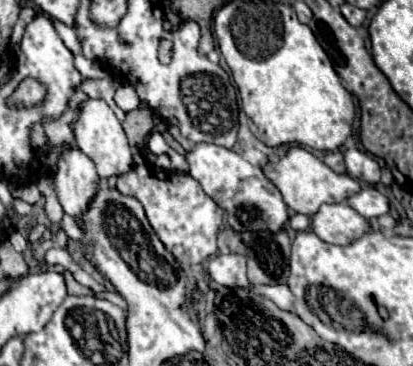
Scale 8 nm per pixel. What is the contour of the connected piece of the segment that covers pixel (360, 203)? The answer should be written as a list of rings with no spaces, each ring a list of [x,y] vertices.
[[[374,186],[364,188],[360,194],[348,198],[348,204],[366,218],[378,218],[390,212],[390,200],[378,192]]]

